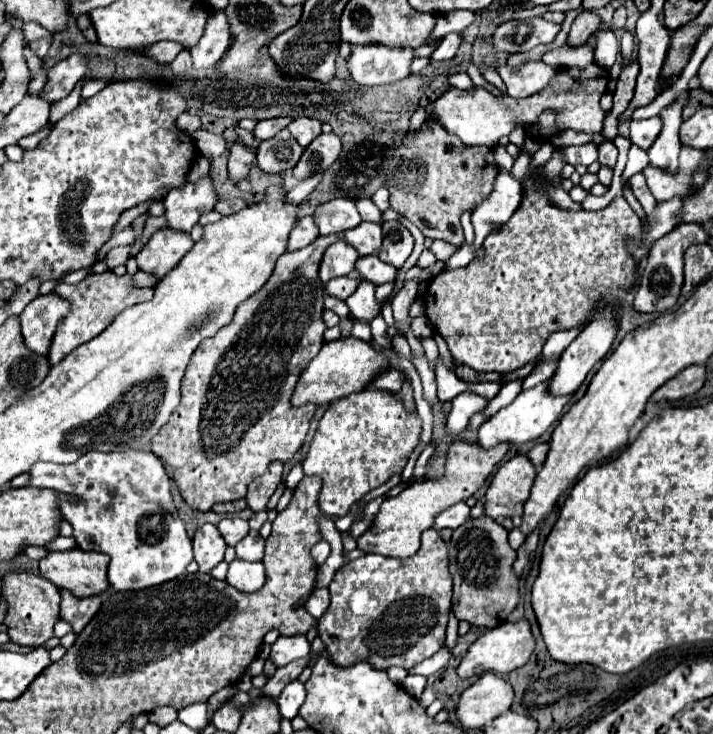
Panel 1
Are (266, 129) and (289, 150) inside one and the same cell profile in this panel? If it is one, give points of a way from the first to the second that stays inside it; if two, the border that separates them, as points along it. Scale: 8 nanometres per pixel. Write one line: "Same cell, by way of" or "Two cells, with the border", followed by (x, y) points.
Two cells, with the border (261, 142), (266, 141), (267, 139), (271, 139), (271, 137), (274, 137), (277, 133), (279, 133), (279, 131), (282, 131), (283, 129), (287, 128)

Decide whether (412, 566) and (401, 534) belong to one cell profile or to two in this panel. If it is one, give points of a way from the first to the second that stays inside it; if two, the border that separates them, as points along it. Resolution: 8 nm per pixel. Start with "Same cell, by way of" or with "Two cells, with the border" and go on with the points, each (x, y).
Two cells, with the border (364, 554), (379, 554), (395, 559), (412, 557), (419, 550), (421, 535), (427, 529), (433, 528)

